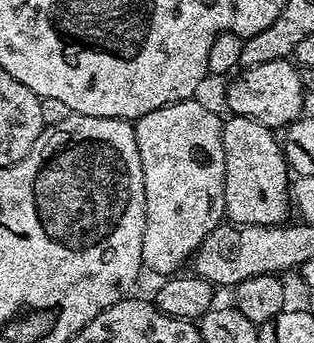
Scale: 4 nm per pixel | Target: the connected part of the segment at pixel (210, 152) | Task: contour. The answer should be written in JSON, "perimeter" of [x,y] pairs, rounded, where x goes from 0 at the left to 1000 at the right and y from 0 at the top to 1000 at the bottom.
{"perimeter":[[[634,289],[567,294],[548,306],[513,312],[500,324],[475,324],[475,335],[439,344],[427,356],[430,402],[436,405],[436,440],[449,452],[449,499],[462,522],[462,685],[449,708],[449,743],[455,770],[471,787],[516,802],[557,802],[573,793],[583,770],[605,764],[640,708],[682,668],[713,653],[717,612],[710,603],[710,513],[717,510],[717,429],[710,426],[710,353],[672,318],[656,318]]]}

